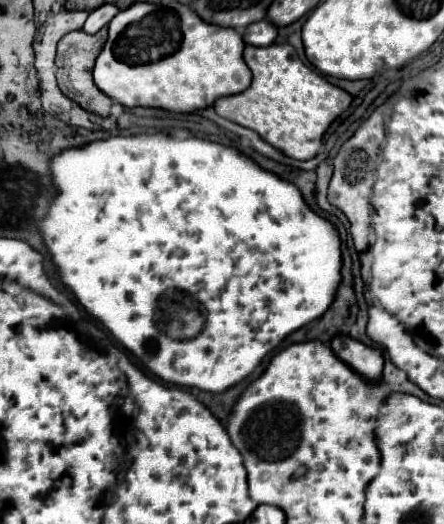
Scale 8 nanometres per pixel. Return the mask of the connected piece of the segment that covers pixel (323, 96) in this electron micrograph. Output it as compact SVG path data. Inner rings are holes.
M273 43L267 47L247 45L243 56L253 73L251 85L243 93L217 99L215 111L221 117L257 131L267 143L281 149L291 159L313 159L321 149L325 131L351 105L353 97L309 69L287 43Z

